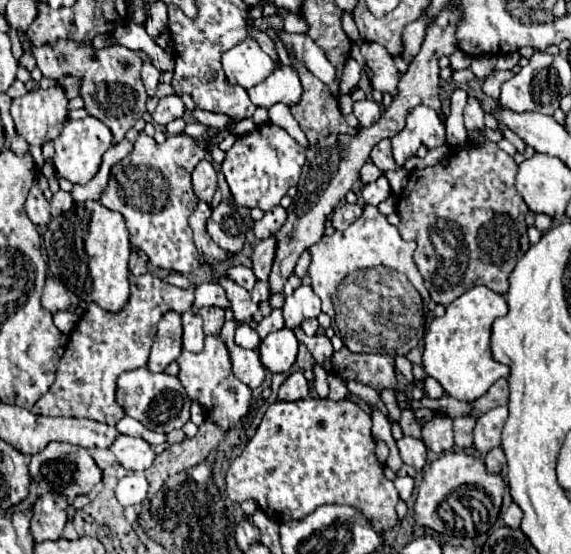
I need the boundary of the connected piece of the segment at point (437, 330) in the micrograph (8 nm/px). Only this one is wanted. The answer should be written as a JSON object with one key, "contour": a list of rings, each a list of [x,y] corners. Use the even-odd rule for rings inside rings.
{"contour":[[[474,286],[456,298],[442,318],[434,318],[424,336],[422,366],[426,376],[440,382],[446,394],[456,400],[474,402],[484,396],[490,386],[508,376],[508,366],[492,360],[490,354],[490,332],[492,322],[508,312],[504,296],[492,292],[486,286]]]}

